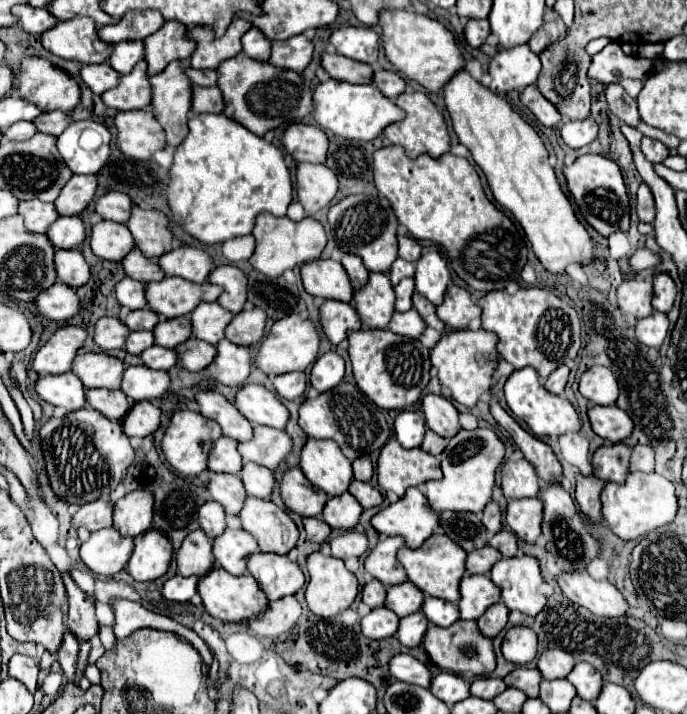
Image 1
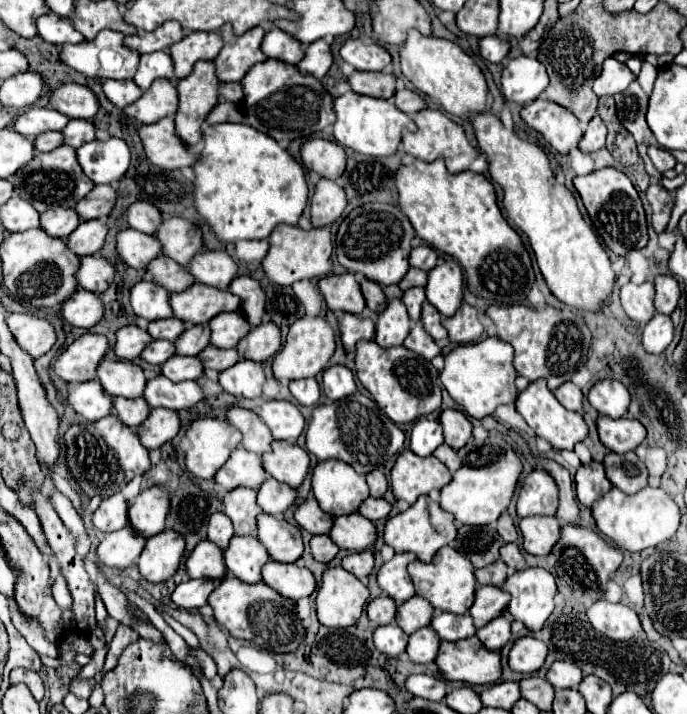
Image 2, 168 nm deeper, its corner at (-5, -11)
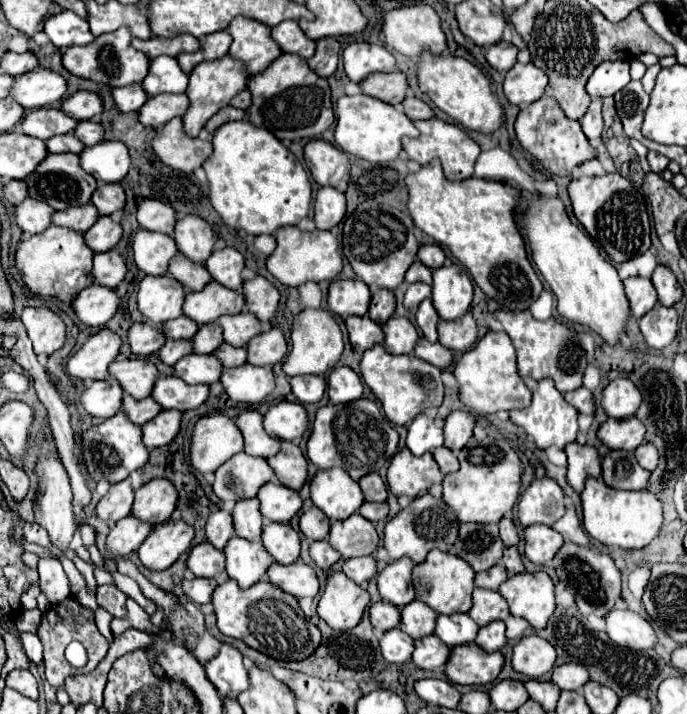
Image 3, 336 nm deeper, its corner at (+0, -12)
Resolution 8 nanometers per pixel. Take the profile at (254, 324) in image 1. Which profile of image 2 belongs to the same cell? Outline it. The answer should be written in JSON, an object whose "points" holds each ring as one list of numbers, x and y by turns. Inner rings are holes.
{"points":[[262,323,260,327,254,327,240,343,238,343,238,351,244,359,252,359,252,361,266,361,270,357,274,357,278,353,278,349,282,347,282,335,280,329,274,323]]}

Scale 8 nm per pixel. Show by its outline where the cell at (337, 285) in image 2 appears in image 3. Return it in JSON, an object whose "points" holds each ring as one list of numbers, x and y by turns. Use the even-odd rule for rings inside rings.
{"points":[[333,280,329,284,329,294,327,294,327,304,333,314,339,314,341,318,345,316,363,316,369,308,371,292,361,280]]}

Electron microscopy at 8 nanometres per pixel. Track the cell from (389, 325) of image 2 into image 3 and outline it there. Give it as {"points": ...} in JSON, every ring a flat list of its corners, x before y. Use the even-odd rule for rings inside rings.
{"points":[[397,314,391,316,391,320,387,320,387,324,383,324,383,332,385,332,383,348,389,354,413,352,413,346,417,342,417,330,407,318,397,316]]}

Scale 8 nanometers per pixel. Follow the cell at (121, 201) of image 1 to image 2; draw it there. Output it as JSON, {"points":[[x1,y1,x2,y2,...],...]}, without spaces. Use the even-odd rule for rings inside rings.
{"points":[[148,201,132,203,132,207,128,207,126,211,126,219,132,229,142,231,142,233,154,233,162,223,160,211]]}

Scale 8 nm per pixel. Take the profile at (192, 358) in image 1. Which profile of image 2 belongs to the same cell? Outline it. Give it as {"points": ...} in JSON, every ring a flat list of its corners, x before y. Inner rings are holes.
{"points":[[212,345,206,347,198,357,202,359,206,369,216,369,216,371,224,371,240,361,240,355,236,349,218,349]]}

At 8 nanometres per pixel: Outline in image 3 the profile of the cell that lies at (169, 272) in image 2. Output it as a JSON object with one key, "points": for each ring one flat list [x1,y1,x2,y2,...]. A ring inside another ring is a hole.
{"points":[[177,254,171,258,167,274,173,276,177,282,181,282,187,290,201,290,211,280,203,264,195,264,183,258,183,254]]}

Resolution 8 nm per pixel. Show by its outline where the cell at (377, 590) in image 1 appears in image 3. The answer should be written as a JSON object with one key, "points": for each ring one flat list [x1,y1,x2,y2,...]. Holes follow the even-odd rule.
{"points":[[381,600,369,608,369,620,377,632,387,632,391,628,397,628,397,624,401,620,401,612,391,602]]}

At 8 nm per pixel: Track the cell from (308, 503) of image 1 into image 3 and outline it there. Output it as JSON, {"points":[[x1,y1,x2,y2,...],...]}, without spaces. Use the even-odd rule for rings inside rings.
{"points":[[309,508,299,518,299,528,309,540,323,540,329,534,329,518,319,508]]}

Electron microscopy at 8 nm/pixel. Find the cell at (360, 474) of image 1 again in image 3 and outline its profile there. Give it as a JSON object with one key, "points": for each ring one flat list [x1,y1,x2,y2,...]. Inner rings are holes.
{"points":[[371,472,371,474,363,476,359,480,359,486,361,486,367,502,385,502,387,500,387,494,389,494,387,486,377,472]]}

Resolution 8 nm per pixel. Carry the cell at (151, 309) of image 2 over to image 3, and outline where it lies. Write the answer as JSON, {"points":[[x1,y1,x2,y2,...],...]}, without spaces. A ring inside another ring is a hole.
{"points":[[145,276,137,292,139,312,155,324,179,318,185,292,187,290,171,276]]}

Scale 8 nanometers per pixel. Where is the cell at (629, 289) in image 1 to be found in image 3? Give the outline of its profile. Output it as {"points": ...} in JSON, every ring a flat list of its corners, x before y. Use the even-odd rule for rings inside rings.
{"points":[[635,276,635,278,623,280,623,284,625,284,625,294,629,300,629,308,631,308,633,318,639,320,657,304,657,292,655,292,649,278]]}

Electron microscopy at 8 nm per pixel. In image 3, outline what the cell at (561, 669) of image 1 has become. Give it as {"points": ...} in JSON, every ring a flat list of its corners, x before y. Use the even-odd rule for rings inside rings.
{"points":[[561,664,553,668,551,680,561,690,581,690,581,686,589,680,589,672,579,664]]}

